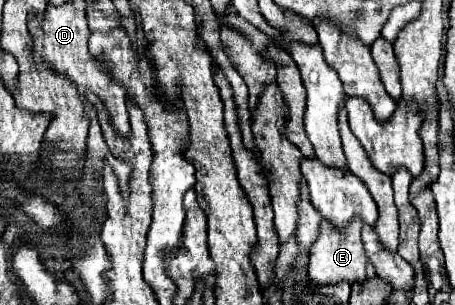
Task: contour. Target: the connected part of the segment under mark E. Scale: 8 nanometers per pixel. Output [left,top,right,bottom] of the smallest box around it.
[309,219,367,285]

